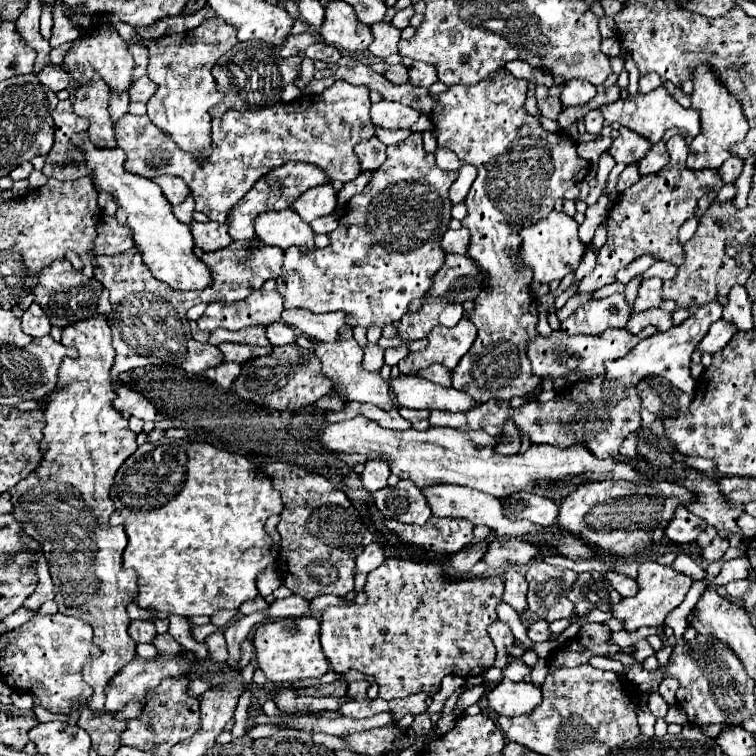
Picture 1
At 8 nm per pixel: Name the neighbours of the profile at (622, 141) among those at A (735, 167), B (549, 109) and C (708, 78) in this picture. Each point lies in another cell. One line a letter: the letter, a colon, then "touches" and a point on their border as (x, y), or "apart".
A: apart
B: apart
C: apart

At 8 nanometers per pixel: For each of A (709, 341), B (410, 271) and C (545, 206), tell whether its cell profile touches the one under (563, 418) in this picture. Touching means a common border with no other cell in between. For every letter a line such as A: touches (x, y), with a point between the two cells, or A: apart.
A: touches (706, 333)
B: apart
C: touches (492, 399)

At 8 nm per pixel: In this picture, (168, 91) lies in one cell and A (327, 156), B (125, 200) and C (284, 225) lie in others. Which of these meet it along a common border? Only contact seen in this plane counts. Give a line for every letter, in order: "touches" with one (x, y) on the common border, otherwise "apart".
A: touches (179, 145)
B: apart
C: apart

